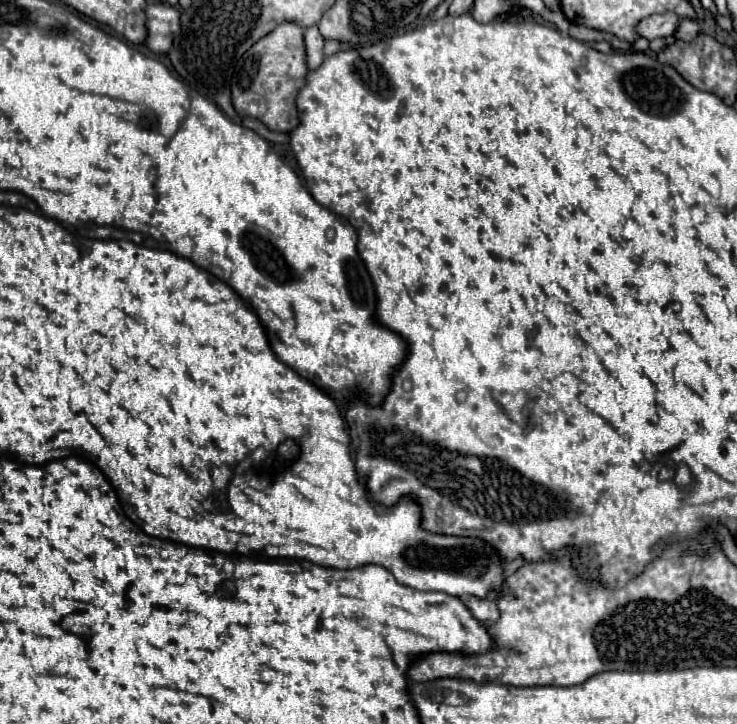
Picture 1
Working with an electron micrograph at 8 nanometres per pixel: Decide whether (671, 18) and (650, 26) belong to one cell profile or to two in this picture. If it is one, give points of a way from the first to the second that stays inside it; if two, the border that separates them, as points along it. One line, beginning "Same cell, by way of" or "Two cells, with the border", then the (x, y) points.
Same cell, by way of (658, 21)

